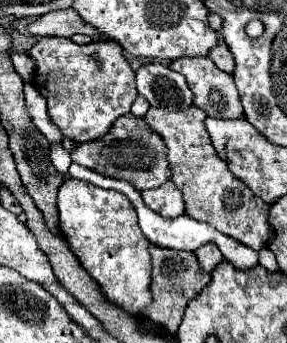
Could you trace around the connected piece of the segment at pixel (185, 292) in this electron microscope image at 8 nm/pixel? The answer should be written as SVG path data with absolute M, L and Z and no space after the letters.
M149 246L153 258L153 304L149 306L149 318L161 326L179 326L183 318L183 310L211 280L211 274L205 274L201 266L197 266L197 256L193 252L181 250L165 250L161 246Z

